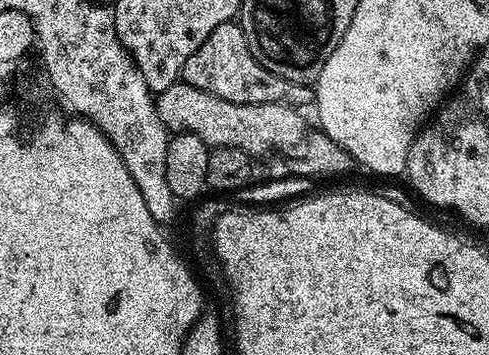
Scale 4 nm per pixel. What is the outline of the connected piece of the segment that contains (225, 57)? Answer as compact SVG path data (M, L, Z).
M229 22L218 26L190 58L186 58L186 66L182 66L180 80L190 86L198 86L198 90L206 90L206 94L214 94L218 98L226 98L226 102L239 104L261 104L262 102L285 102L293 106L304 106L314 96L313 89L306 84L291 84L286 78L266 70L250 54L248 39L245 38L239 23Z

